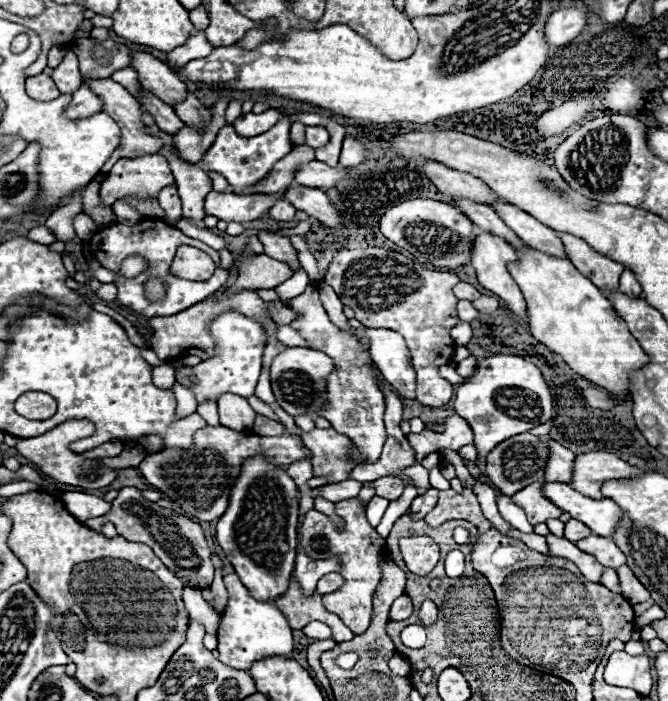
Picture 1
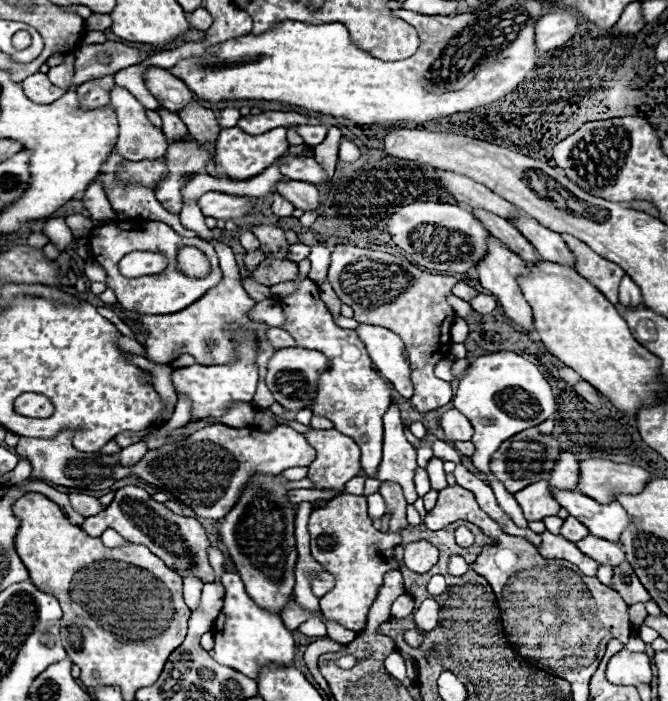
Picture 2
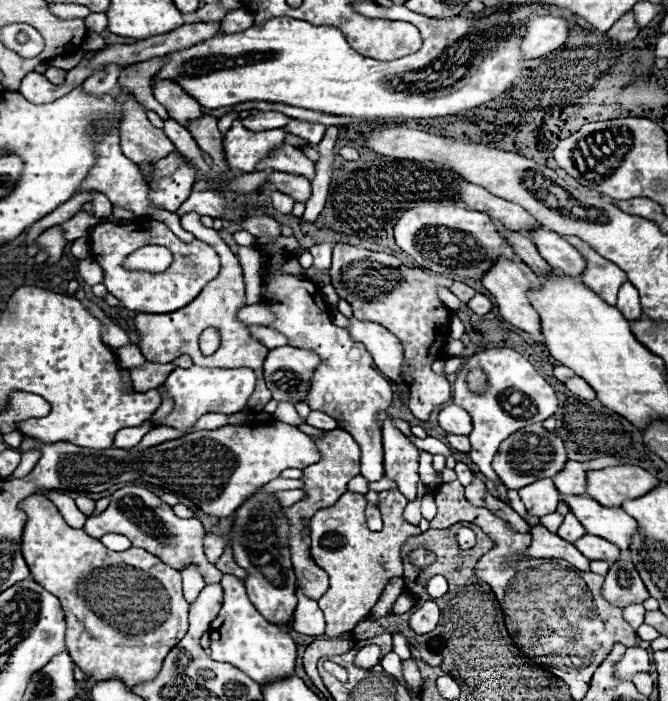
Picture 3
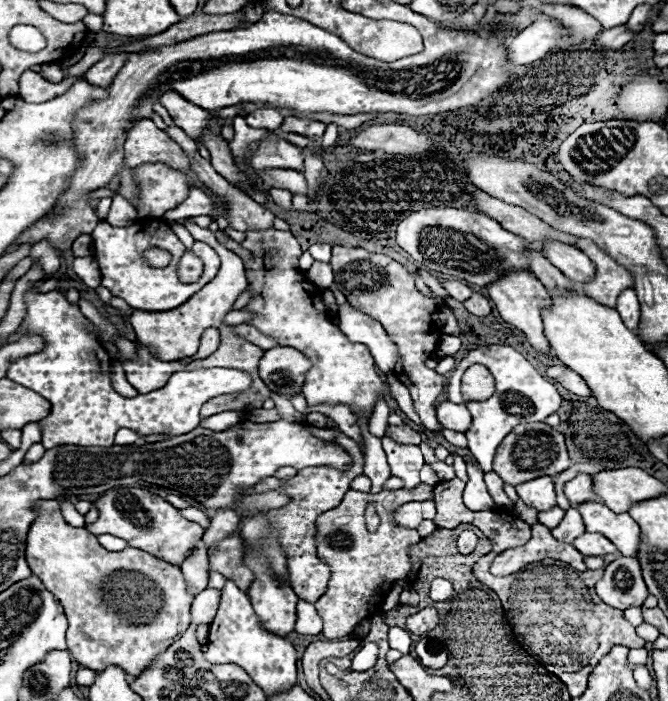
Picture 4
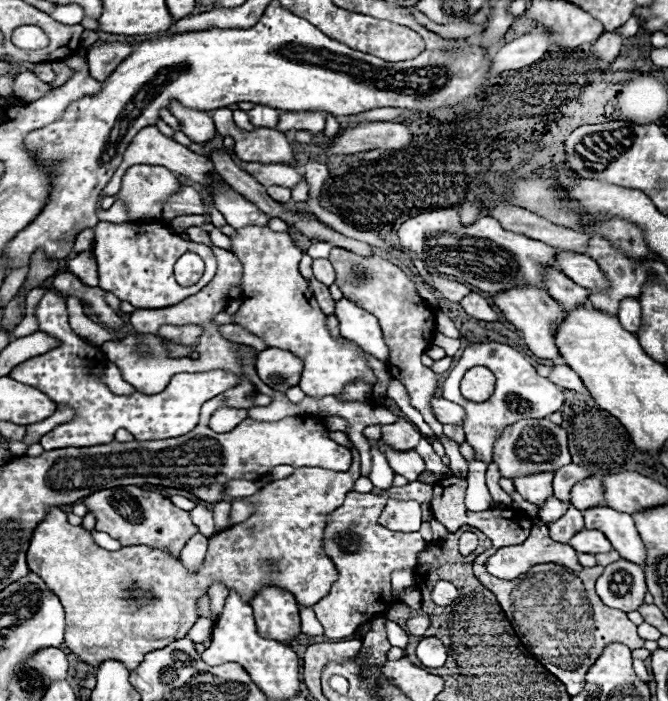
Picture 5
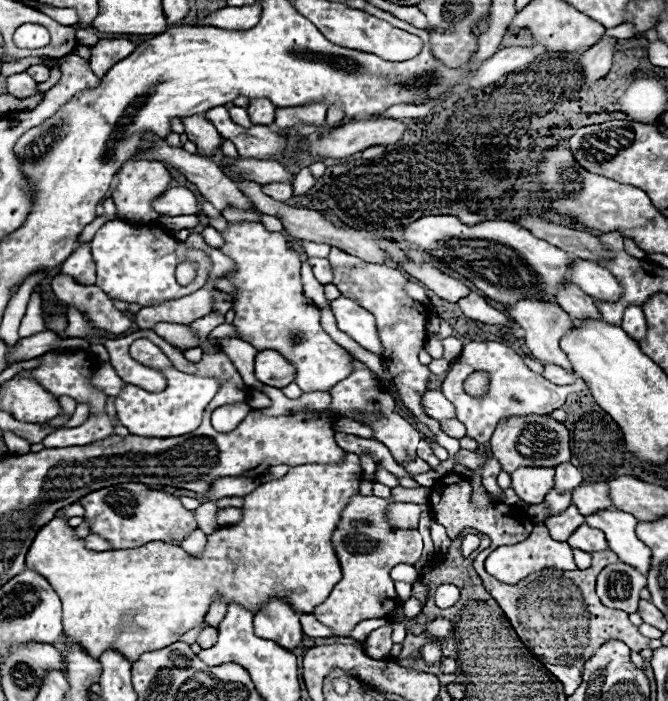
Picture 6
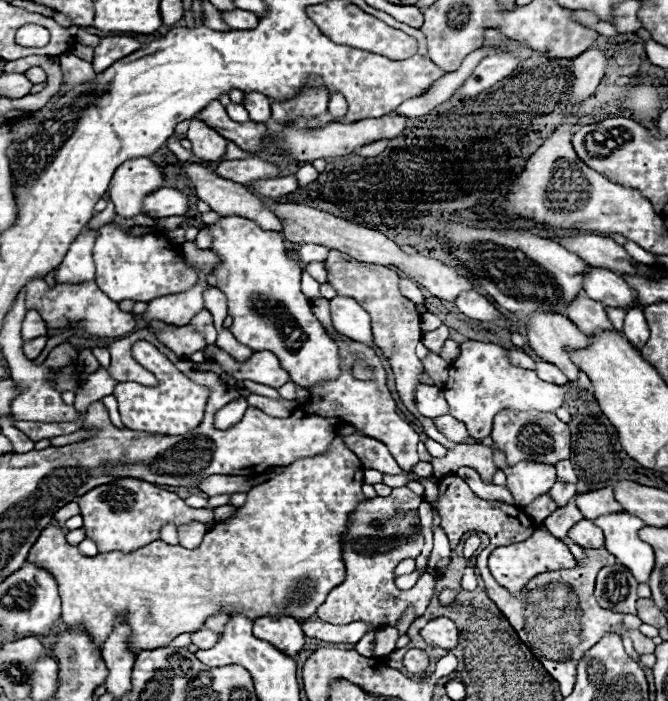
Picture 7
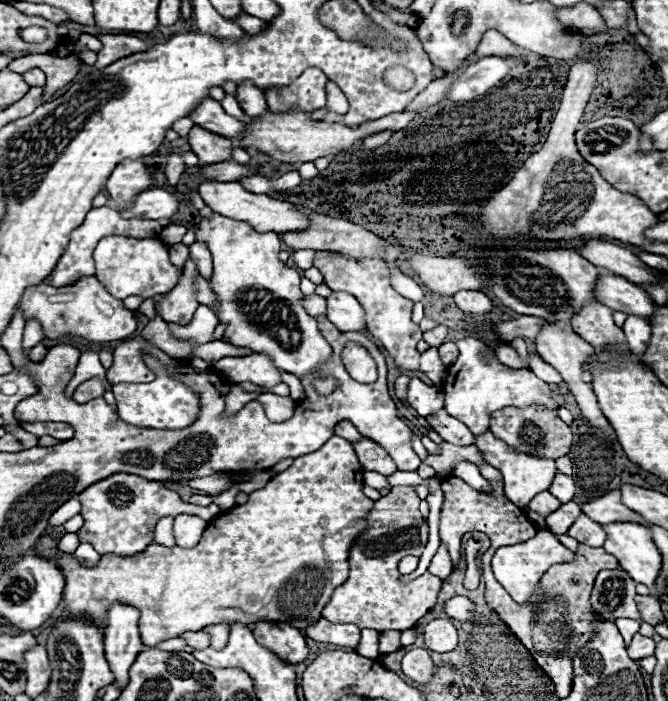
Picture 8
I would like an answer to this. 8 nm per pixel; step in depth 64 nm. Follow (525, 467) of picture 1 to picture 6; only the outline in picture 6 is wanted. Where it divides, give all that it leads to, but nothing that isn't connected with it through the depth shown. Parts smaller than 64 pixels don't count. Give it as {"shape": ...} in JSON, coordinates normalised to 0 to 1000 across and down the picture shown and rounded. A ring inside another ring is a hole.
{"shape":[[[778,593],[778,596],[751,599],[737,619],[734,639],[754,673],[769,673],[778,665],[832,668],[835,662],[853,659],[850,611],[823,593]]]}

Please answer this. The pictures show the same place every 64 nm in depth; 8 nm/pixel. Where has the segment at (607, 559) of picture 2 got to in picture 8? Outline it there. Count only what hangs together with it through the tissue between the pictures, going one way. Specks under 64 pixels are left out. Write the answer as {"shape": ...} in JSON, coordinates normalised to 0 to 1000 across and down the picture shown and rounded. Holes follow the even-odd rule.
{"shape":[[[874,733],[853,750],[850,765],[862,767],[868,776],[877,776],[886,782],[898,782],[907,770],[907,759],[901,756],[901,750]]]}

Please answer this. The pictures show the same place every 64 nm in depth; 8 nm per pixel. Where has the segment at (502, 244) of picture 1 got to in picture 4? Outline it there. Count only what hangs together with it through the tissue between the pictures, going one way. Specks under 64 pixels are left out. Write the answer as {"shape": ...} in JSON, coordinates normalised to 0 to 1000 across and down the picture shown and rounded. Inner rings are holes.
{"shape":[[[763,385],[763,388],[754,388],[751,394],[746,394],[746,399],[740,399],[737,405],[731,405],[731,417],[734,417],[734,425],[740,428],[751,456],[766,462],[769,468],[781,471],[787,476],[790,488],[805,502],[820,502],[823,505],[823,491],[820,491],[820,485],[814,479],[811,448],[808,448],[808,439],[814,434],[823,434],[820,414],[814,411],[814,405],[799,391],[793,391],[790,385]]]}

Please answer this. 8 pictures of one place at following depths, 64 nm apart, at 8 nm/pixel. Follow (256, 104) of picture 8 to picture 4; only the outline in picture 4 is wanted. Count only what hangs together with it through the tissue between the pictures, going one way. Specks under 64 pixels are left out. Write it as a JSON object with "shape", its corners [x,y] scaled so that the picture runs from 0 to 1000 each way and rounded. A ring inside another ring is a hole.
{"shape":[[[392,154],[392,157],[383,157],[383,160],[368,165],[368,174],[377,183],[398,183],[398,185],[419,183],[422,171],[425,171],[425,165],[416,157],[410,157],[410,154]]]}

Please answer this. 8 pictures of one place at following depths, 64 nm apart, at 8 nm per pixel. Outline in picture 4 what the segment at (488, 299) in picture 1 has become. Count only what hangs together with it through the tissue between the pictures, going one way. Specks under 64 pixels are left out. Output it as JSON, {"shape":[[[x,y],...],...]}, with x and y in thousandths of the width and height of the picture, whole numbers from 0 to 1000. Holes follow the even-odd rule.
{"shape":[[[710,417],[707,425],[701,425],[701,428],[695,431],[695,437],[698,437],[701,445],[707,445],[707,448],[713,448],[713,451],[731,451],[731,448],[737,445],[734,428],[725,425],[725,422],[716,419],[716,417]]]}

